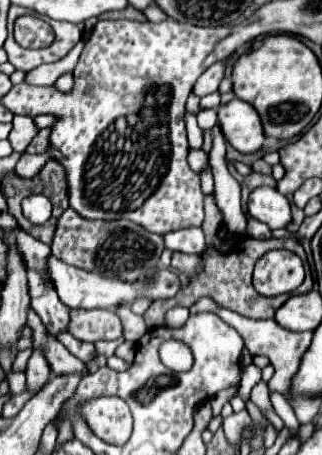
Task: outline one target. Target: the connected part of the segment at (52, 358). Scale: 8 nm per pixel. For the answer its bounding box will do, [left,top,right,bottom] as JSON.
[25,310,87,376]

